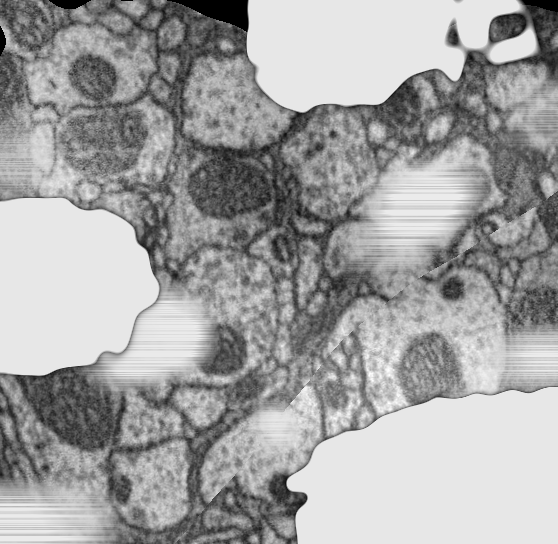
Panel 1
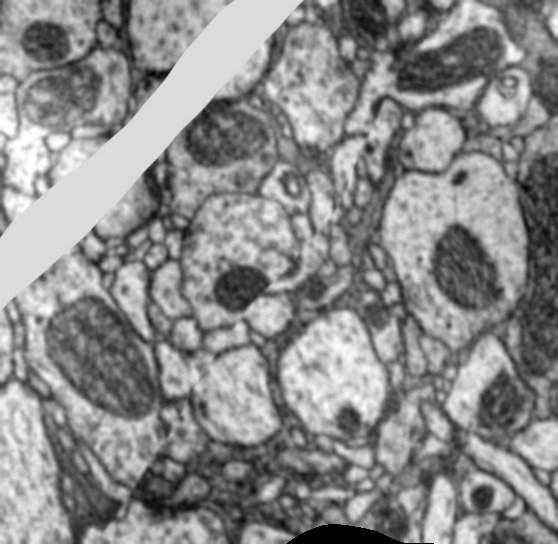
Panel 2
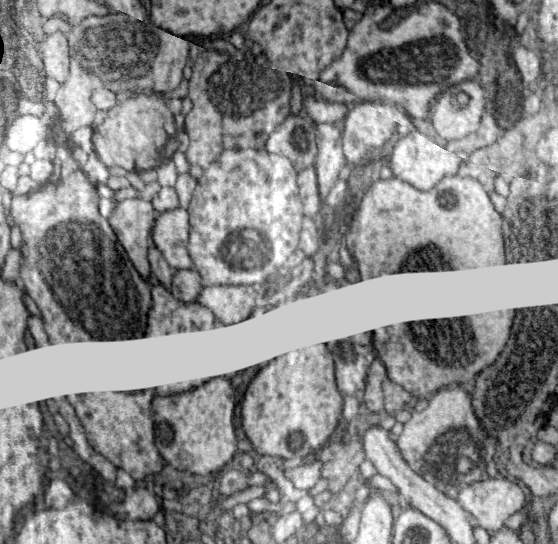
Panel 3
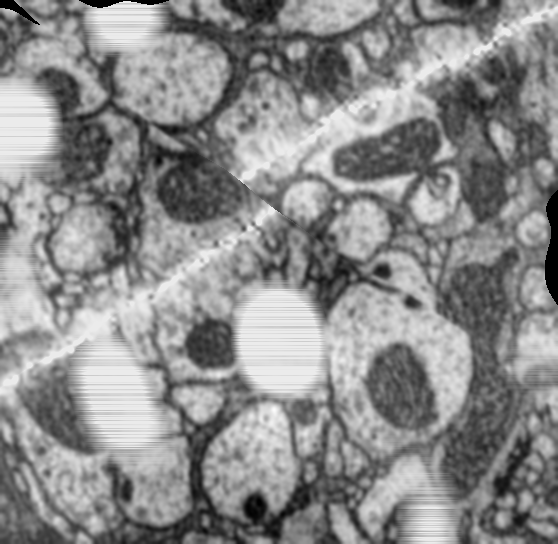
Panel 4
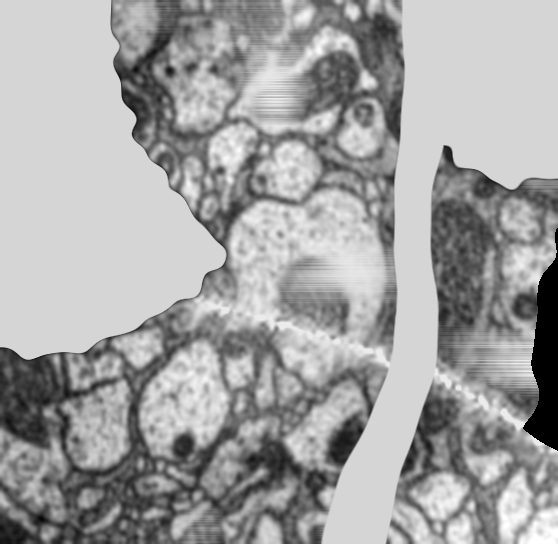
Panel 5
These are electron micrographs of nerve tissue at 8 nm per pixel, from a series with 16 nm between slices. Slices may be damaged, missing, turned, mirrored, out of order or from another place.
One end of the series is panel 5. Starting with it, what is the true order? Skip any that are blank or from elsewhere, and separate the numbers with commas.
5, 2, 4, 1, 3

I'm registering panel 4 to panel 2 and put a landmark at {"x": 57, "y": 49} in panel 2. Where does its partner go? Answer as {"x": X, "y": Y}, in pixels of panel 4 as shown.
{"x": 67, "y": 101}

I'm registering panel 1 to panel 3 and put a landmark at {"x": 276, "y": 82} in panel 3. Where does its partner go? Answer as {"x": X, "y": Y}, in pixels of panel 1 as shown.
{"x": 260, "y": 190}

